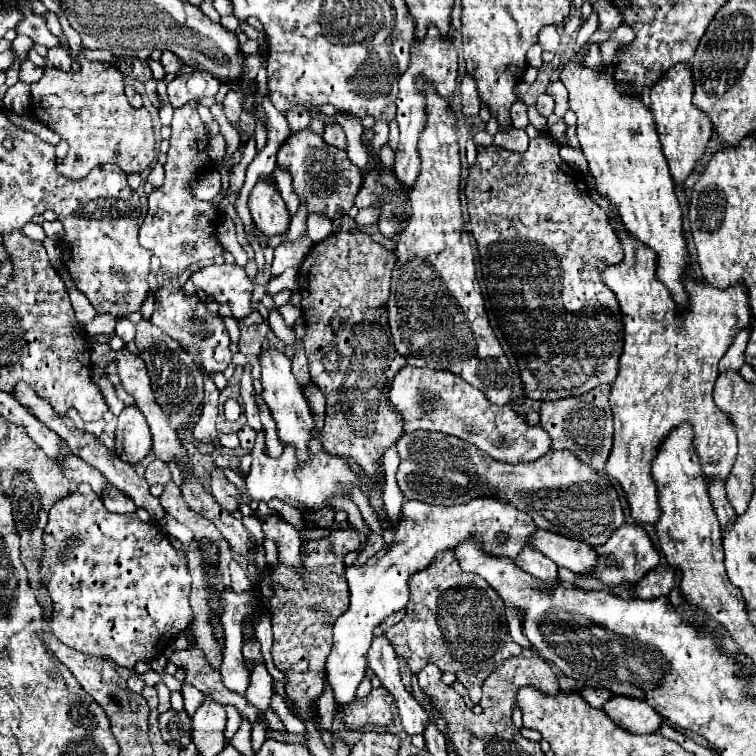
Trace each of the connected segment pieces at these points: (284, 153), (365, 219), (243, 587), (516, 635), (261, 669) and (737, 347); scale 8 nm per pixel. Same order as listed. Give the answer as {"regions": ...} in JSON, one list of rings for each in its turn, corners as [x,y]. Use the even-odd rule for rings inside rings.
{"regions":[[[[314,131],[292,133],[278,151],[278,165],[292,173],[294,191],[300,199],[306,199],[308,211],[324,211],[330,219],[342,217],[344,211],[350,211],[354,197],[362,187],[362,169],[350,163],[346,151],[340,153],[340,149],[324,145],[324,139]]],[[[369,206],[358,211],[358,223],[362,226],[378,223],[378,213],[382,213],[382,209],[377,206]]],[[[232,561],[232,563],[230,563],[230,579],[232,579],[230,589],[232,589],[234,593],[252,591],[252,583],[250,583],[250,579],[246,577],[246,573],[244,573],[244,569],[240,567],[238,561]]],[[[508,607],[508,609],[506,609],[506,617],[512,639],[514,639],[518,645],[522,645],[524,649],[528,649],[528,647],[530,647],[530,641],[528,641],[528,639],[524,637],[524,633],[522,633],[522,613],[520,613],[518,609]]],[[[254,663],[254,669],[250,673],[250,685],[246,689],[246,699],[256,707],[256,709],[270,709],[270,697],[274,693],[272,687],[272,677],[266,671],[264,665]]],[[[744,329],[734,345],[728,349],[728,353],[720,359],[718,364],[719,373],[725,371],[738,371],[742,365],[744,365],[744,349],[746,349],[746,343],[748,343],[748,335],[750,335],[750,329]]]]}

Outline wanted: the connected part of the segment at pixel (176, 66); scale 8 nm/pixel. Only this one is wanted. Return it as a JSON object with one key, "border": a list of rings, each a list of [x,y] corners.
{"border":[[[168,51],[162,53],[160,63],[162,63],[164,71],[170,75],[180,75],[180,69],[184,67],[184,61],[180,61],[180,57],[176,57],[174,53],[168,53]]]}

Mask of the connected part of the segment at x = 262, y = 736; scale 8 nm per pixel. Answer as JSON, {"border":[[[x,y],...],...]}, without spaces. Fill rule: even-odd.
{"border":[[[254,723],[254,729],[252,729],[252,747],[260,749],[264,741],[266,741],[266,729],[264,729],[264,725],[262,723]]]}

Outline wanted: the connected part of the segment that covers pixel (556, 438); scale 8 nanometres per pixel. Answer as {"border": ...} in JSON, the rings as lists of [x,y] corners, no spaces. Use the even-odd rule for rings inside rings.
{"border":[[[600,385],[592,389],[592,393],[584,393],[580,397],[566,397],[556,401],[542,401],[540,405],[540,423],[542,429],[552,439],[552,451],[568,449],[582,463],[586,463],[592,471],[600,473],[606,465],[606,459],[612,449],[612,411],[608,405],[610,385]]]}

